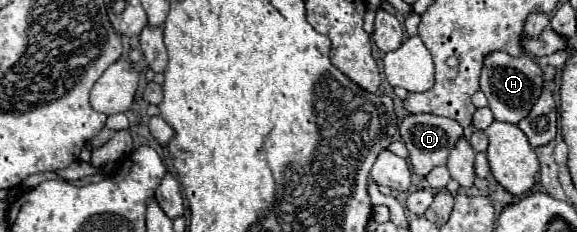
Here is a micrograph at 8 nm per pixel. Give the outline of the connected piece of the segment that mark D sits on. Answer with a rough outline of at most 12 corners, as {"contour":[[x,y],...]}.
{"contour":[[420,113],[402,119],[400,135],[414,173],[446,163],[462,127]]}

